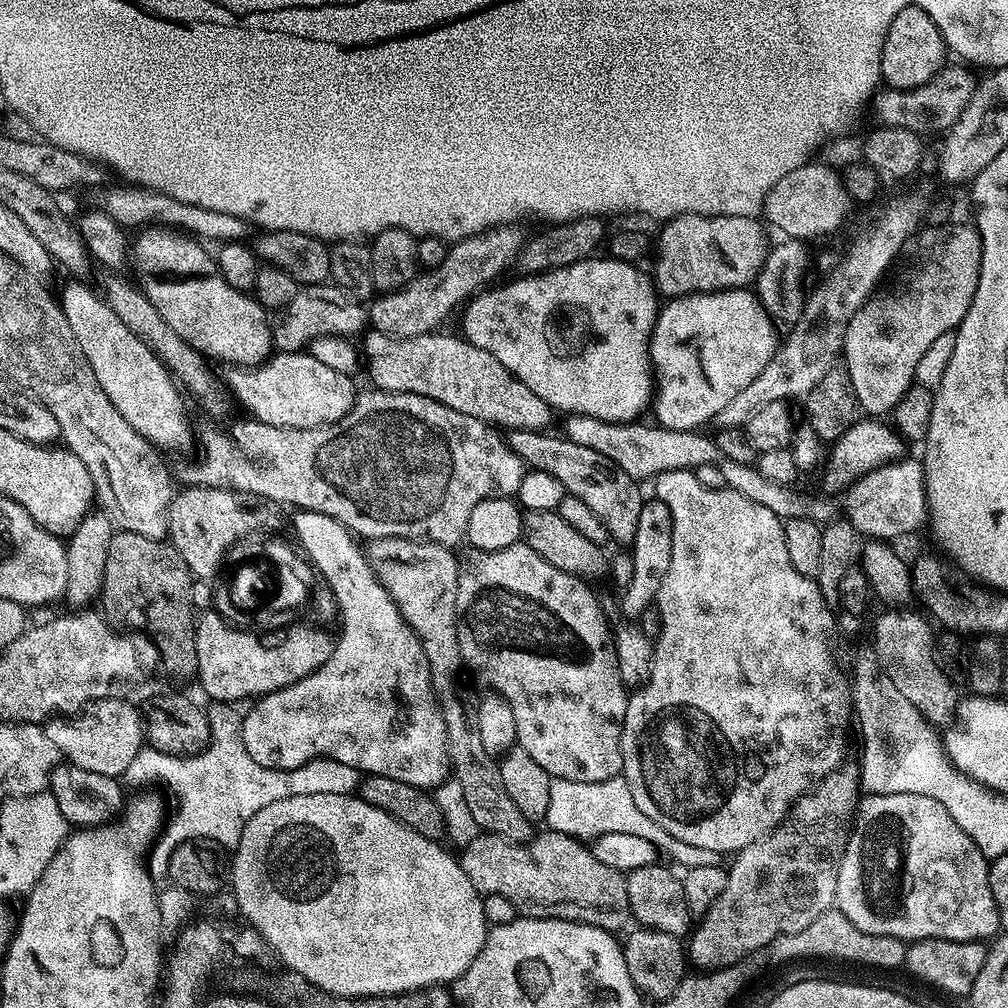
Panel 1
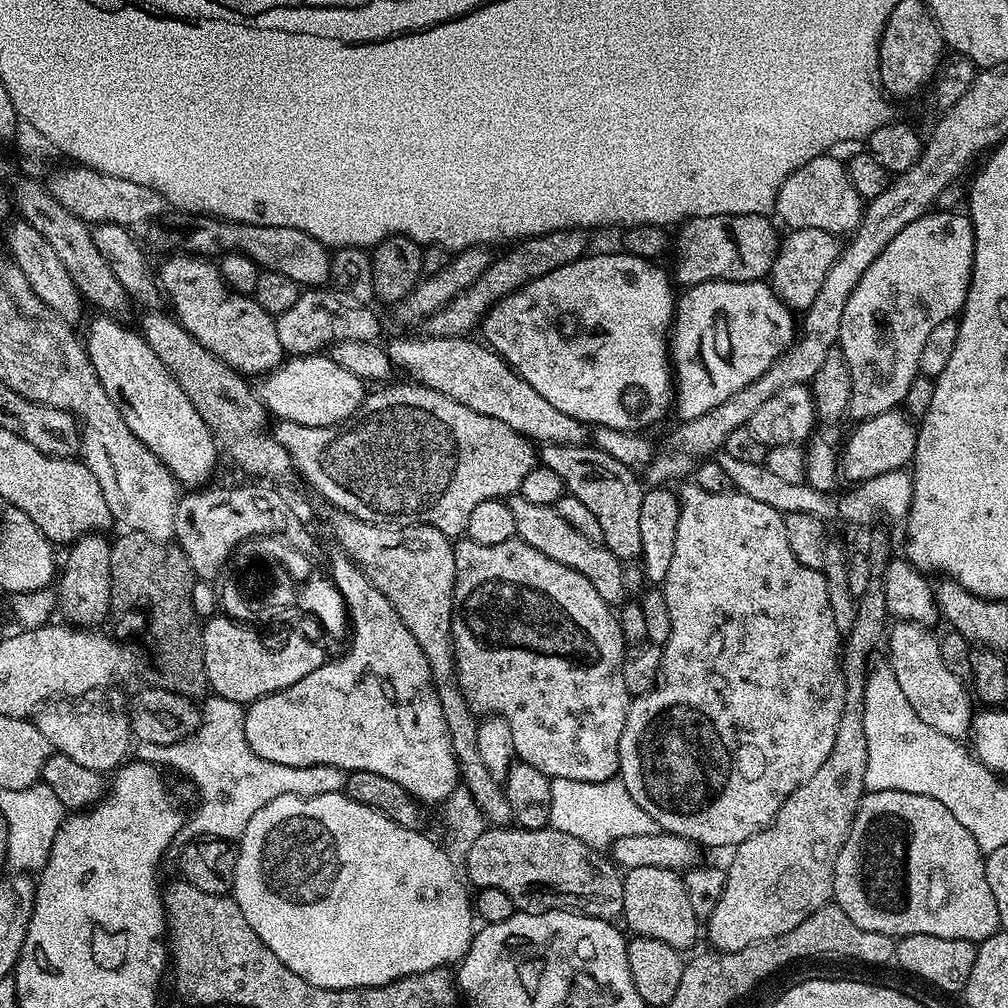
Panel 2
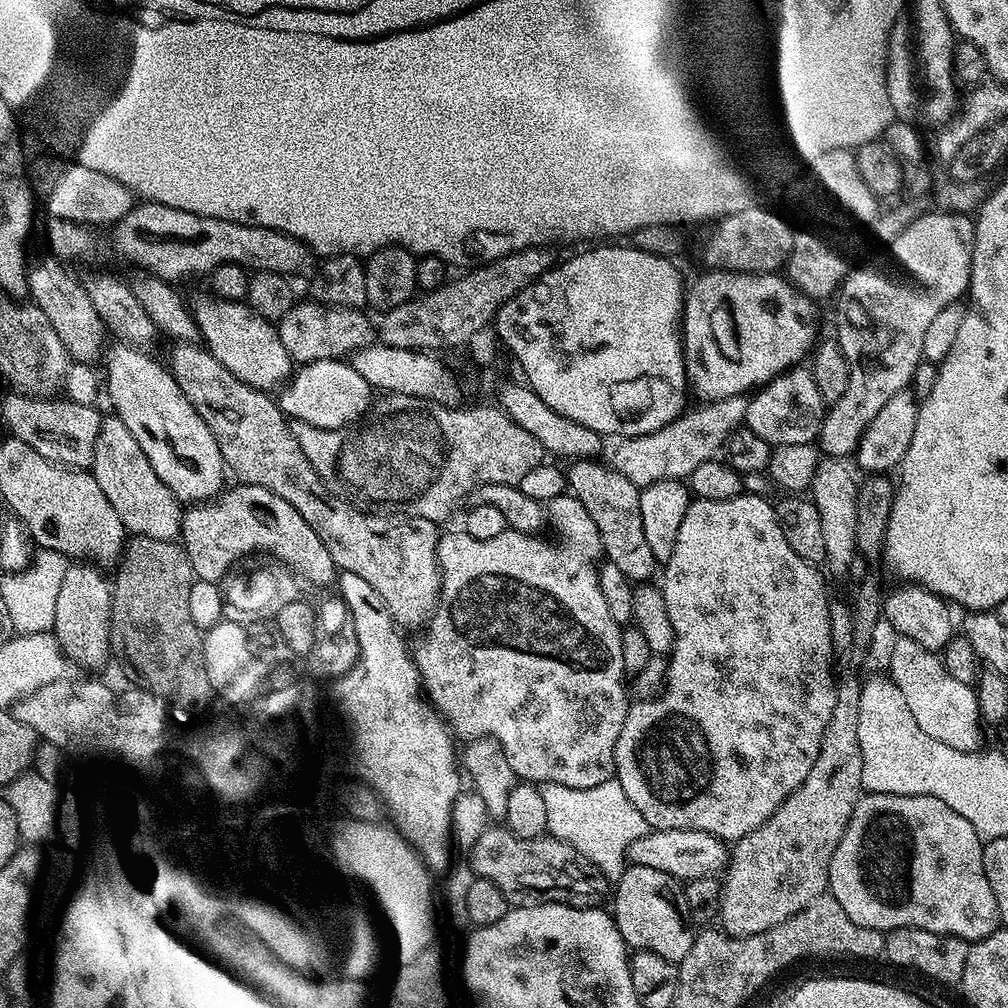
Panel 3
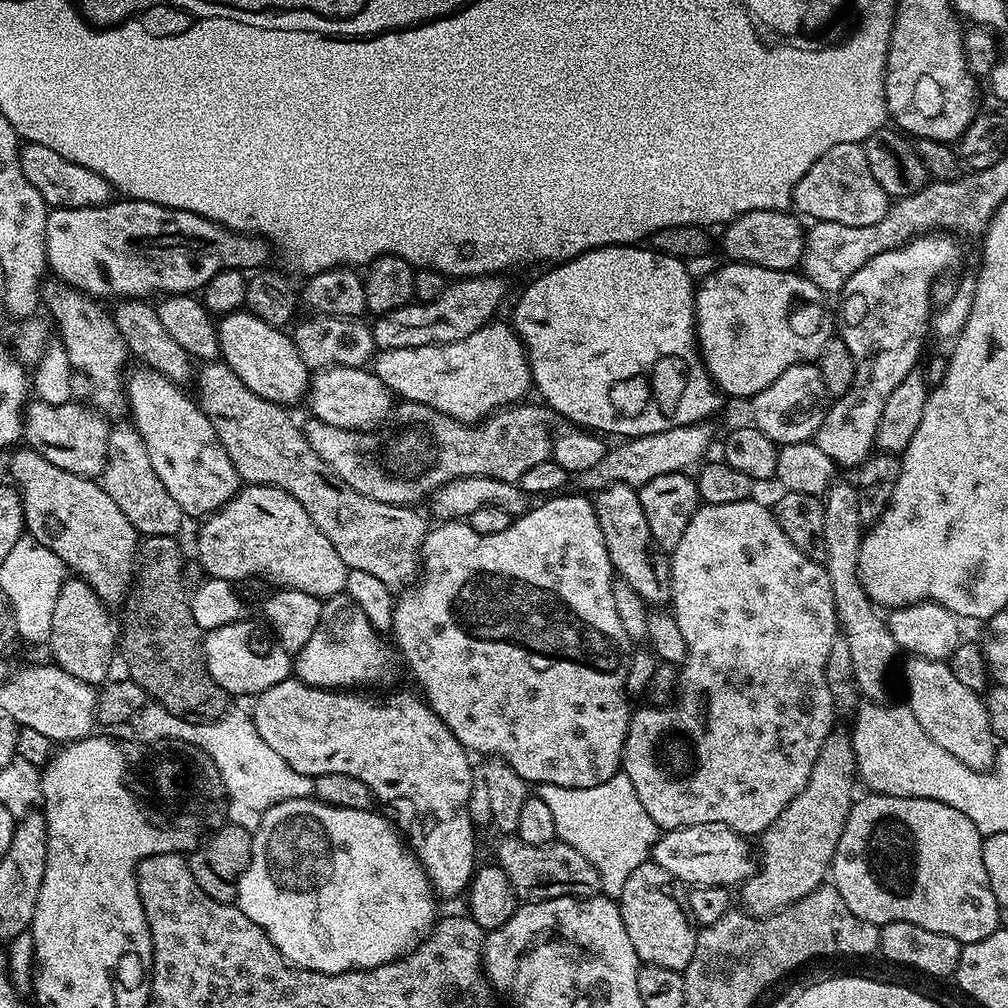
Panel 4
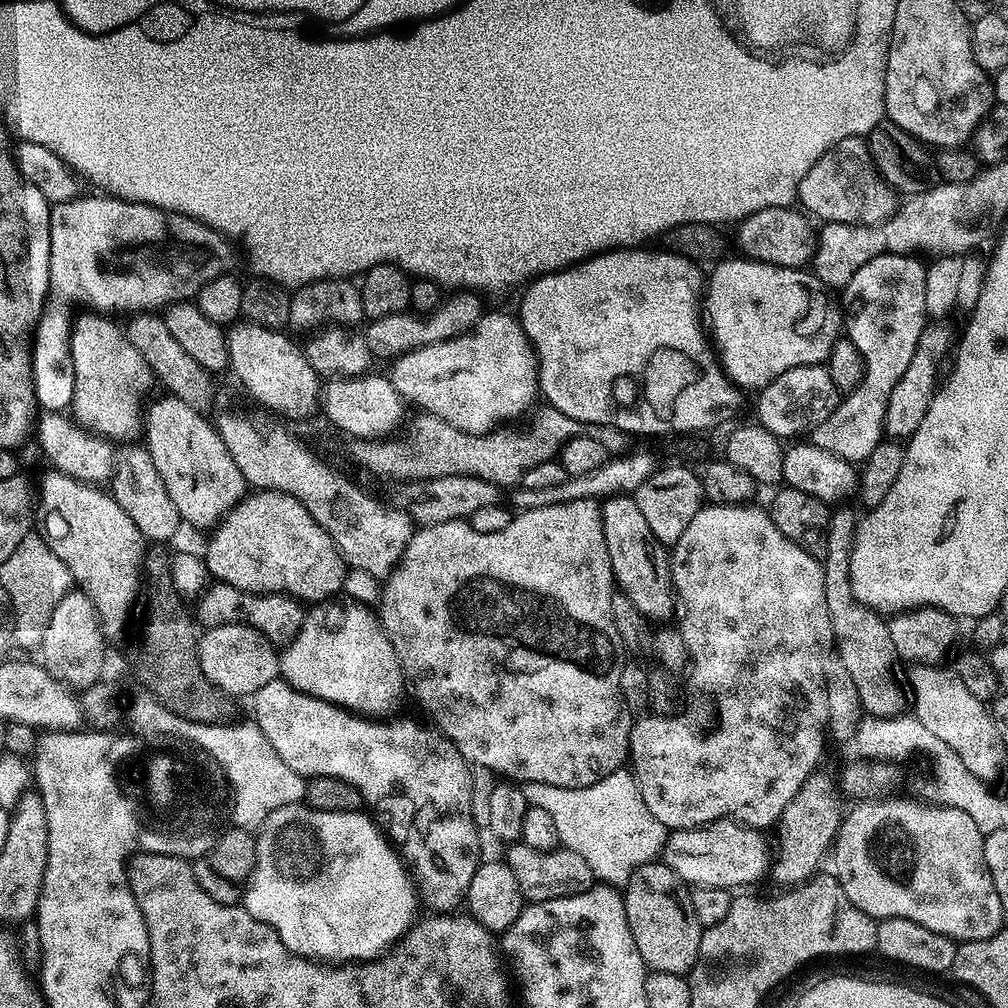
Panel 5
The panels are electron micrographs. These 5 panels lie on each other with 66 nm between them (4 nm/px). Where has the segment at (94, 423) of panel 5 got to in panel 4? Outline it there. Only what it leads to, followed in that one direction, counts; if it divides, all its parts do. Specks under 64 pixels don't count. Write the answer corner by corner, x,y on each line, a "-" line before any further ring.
55,278
49,279
43,285
42,296
46,301
46,308
48,304
57,326
60,327
58,340
64,345
73,369
77,373
84,372
85,378
88,379
88,388
92,391
91,407
108,418
120,416
123,412
125,415
124,363
130,360
130,353
113,317
107,311
104,313
104,308
100,305
103,303
97,302
93,297
85,296
83,292
77,292
69,284
62,284

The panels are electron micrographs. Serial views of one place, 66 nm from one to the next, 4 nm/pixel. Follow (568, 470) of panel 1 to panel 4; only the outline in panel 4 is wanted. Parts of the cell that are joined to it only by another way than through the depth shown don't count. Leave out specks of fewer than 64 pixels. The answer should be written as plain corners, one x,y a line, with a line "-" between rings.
612,484
595,493
594,503
613,573
628,584
636,598
654,604
650,606
667,605
670,600
670,560
650,534
646,514
642,514
639,491
625,484

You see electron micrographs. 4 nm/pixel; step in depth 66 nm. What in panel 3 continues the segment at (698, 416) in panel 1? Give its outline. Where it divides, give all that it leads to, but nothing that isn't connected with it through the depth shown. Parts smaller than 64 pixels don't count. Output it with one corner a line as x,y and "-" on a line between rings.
719,270
705,271
705,276
697,278
687,289
684,297
684,314
682,317
682,343
686,357
686,368
690,373
690,388
697,392
701,401
721,400
731,396
742,396
765,385
769,380
788,371
789,368
799,365
800,360
809,355
818,343
816,331
820,328
820,320
816,317
817,301
811,300
809,296
803,296
792,284
788,283
783,275
770,272
722,272

